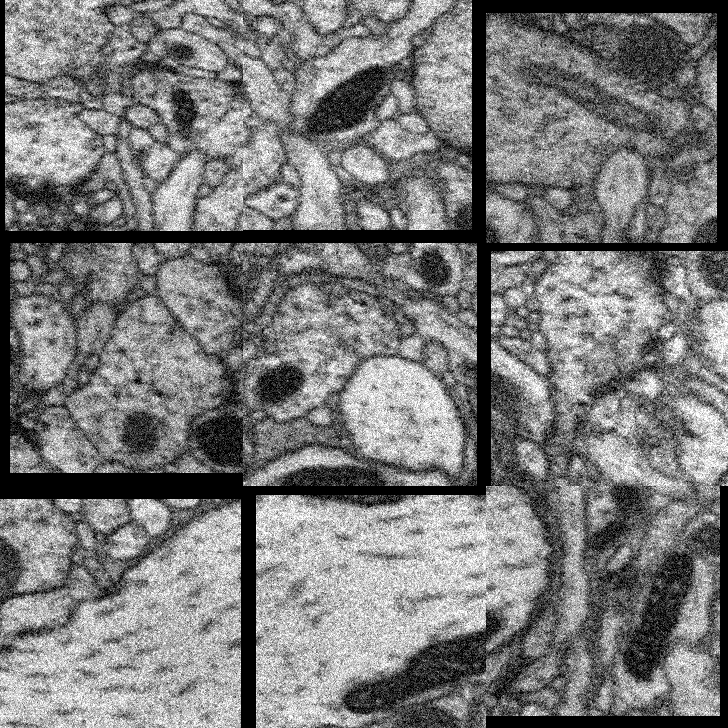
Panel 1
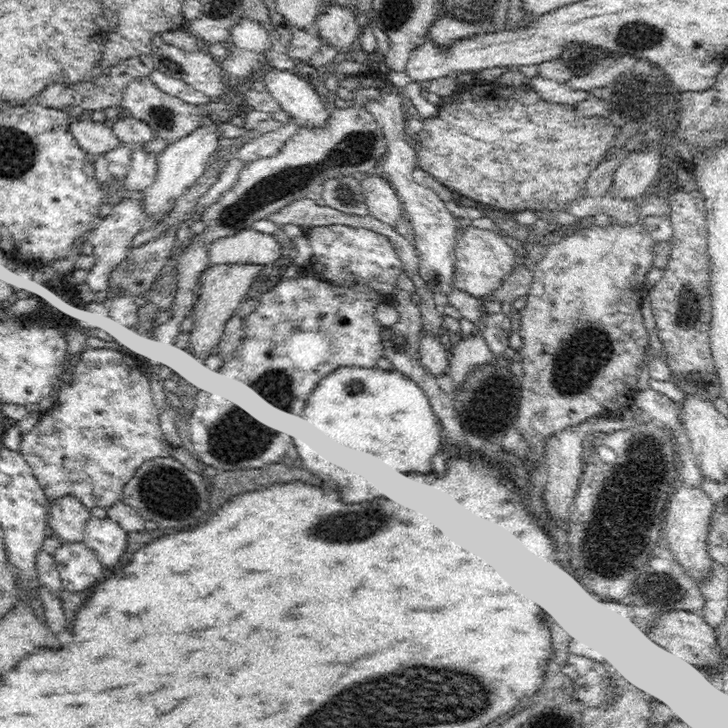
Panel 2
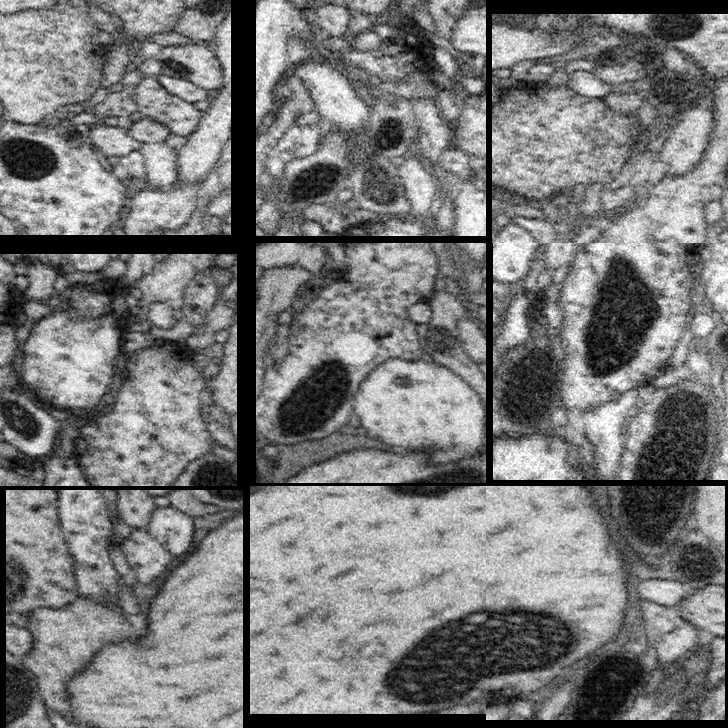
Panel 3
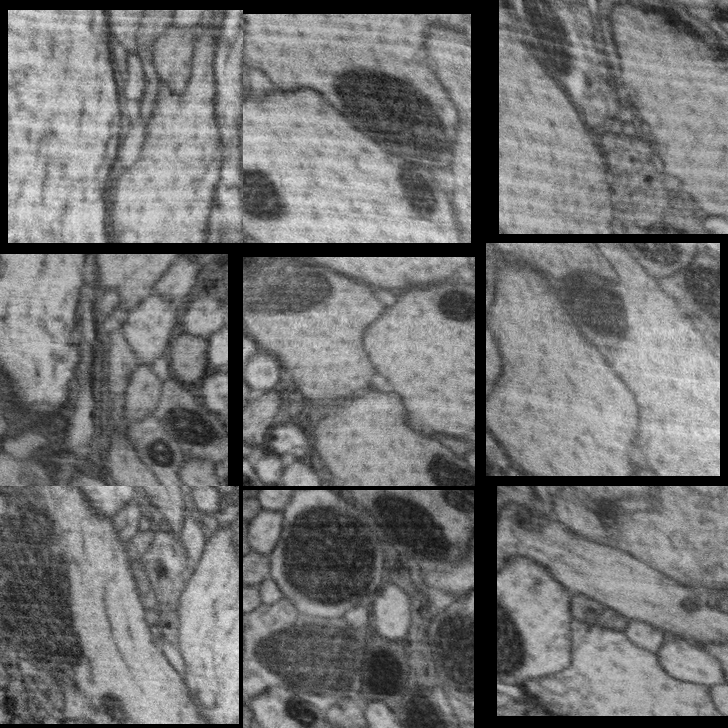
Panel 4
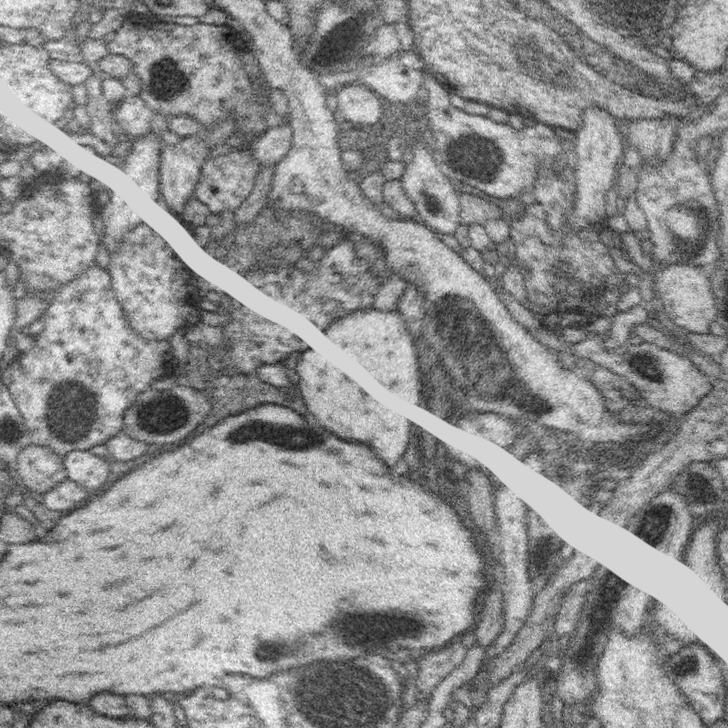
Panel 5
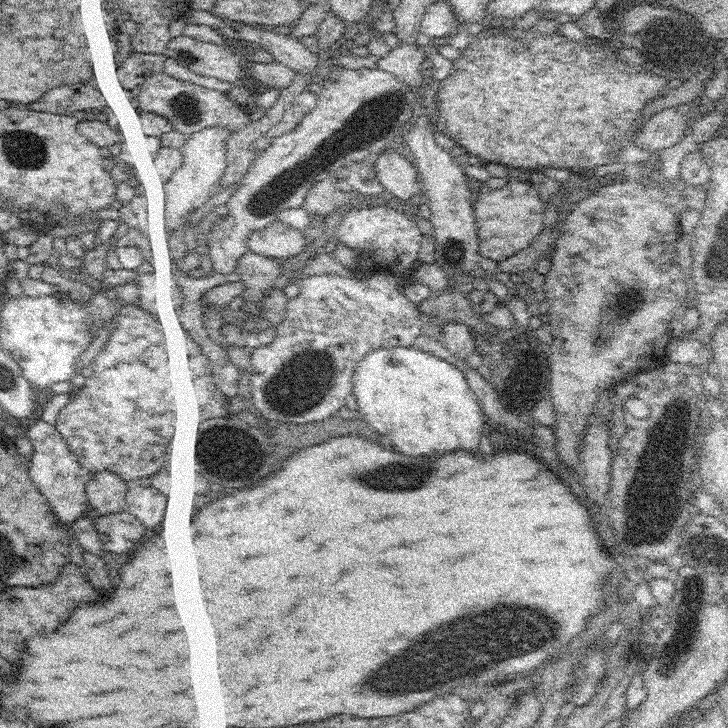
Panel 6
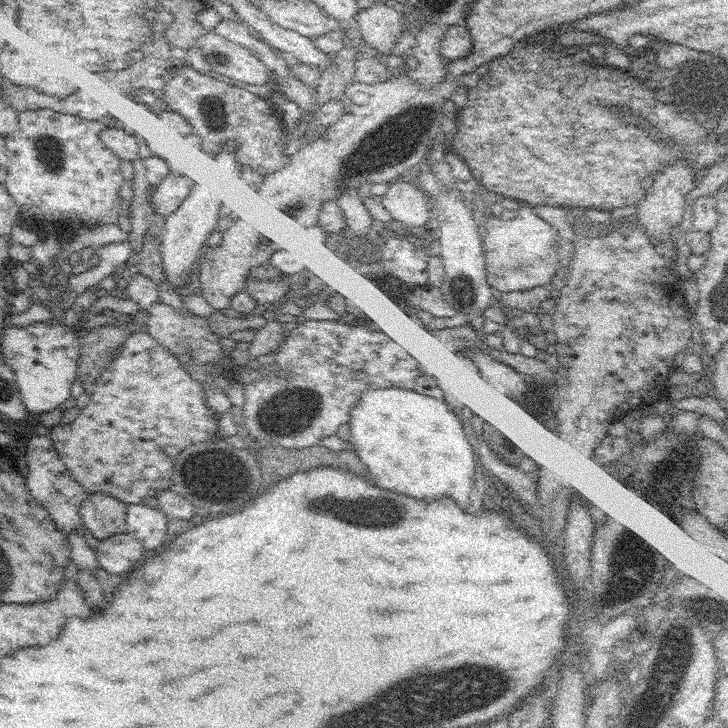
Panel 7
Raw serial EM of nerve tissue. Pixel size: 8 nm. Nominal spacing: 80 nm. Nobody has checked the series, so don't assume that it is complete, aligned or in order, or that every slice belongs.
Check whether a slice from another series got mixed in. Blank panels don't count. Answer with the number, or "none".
4

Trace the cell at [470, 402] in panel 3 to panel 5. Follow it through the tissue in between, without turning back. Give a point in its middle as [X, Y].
[352, 388]

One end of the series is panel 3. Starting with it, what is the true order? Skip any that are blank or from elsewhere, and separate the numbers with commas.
3, 2, 6, 7, 1, 5

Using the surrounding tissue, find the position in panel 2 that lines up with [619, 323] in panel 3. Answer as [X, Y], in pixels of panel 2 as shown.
[580, 351]

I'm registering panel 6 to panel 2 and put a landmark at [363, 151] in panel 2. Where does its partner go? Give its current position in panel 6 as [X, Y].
[383, 121]

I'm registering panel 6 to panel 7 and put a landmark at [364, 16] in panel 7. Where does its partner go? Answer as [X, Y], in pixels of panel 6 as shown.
[333, 1]

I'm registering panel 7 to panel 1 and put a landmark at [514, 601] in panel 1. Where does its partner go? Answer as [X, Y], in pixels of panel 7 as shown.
[508, 665]

